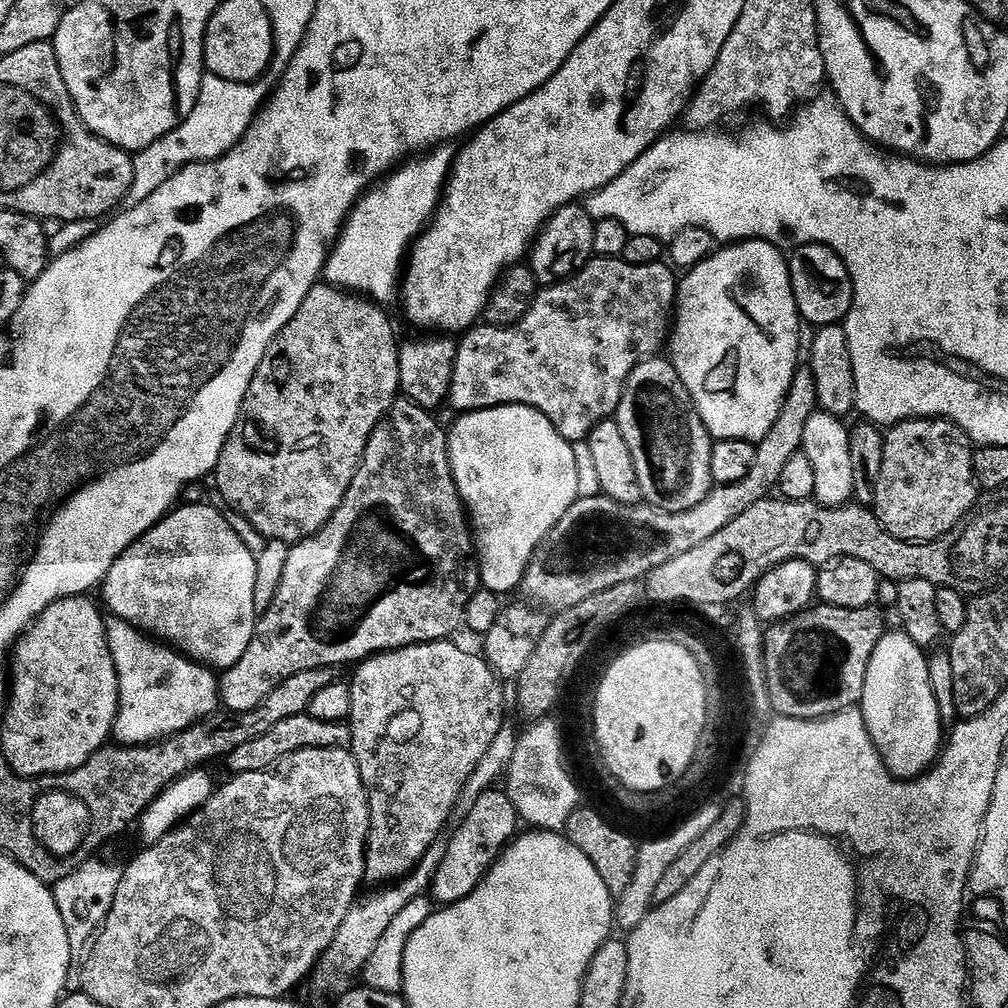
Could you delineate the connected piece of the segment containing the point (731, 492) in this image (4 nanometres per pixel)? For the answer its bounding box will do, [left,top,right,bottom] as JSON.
[686,367,817,541]

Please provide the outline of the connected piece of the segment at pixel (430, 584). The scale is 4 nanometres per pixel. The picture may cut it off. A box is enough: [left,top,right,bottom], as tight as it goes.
[218,414,474,712]

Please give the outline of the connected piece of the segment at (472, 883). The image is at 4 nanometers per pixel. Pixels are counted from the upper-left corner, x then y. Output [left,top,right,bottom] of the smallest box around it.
[430,790,518,906]

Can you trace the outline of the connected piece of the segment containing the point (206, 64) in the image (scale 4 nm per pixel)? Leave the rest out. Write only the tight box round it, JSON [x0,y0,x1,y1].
[203,6,270,85]

